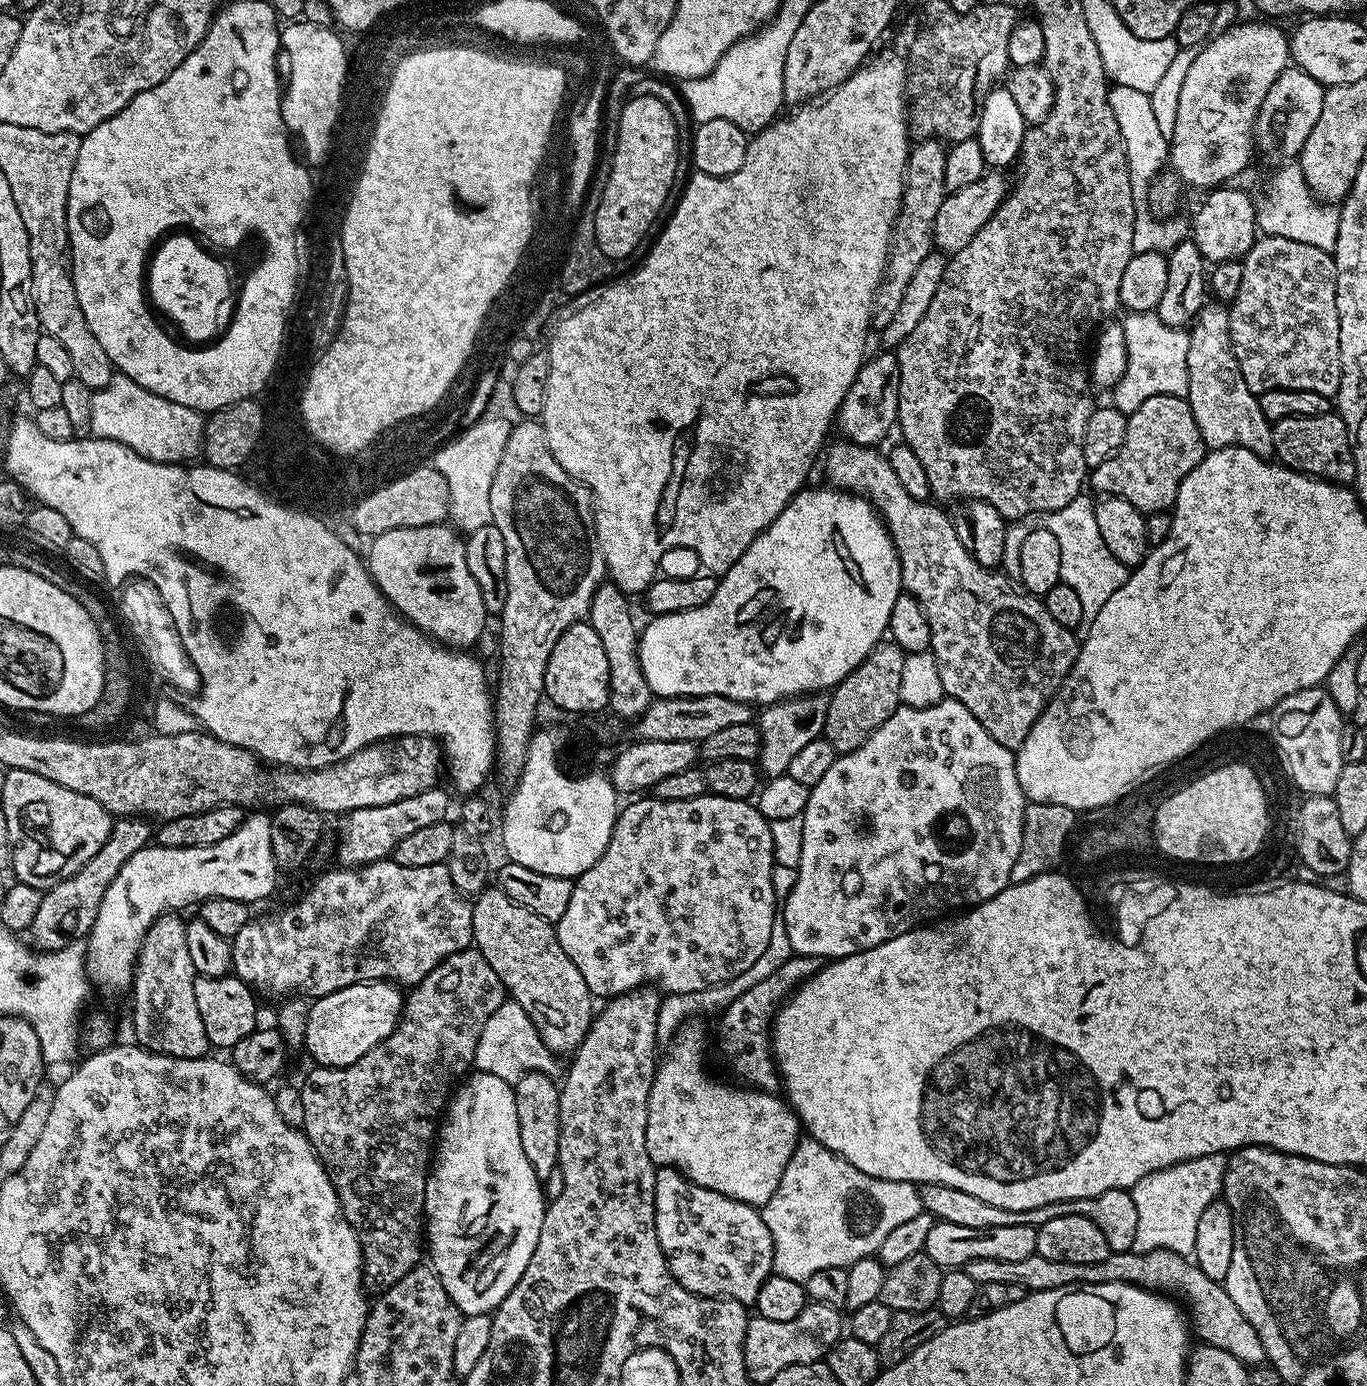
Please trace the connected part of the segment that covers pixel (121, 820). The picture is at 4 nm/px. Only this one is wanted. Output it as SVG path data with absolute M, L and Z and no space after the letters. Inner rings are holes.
M122 816L112 821L112 829L107 842L72 876L57 880L51 888L44 892L42 906L38 906L38 914L34 914L34 922L30 929L31 943L41 952L57 952L66 946L83 941L91 932L98 918L98 910L102 906L102 898L106 898L106 890L110 890L110 882L118 878L118 870L126 866L126 862L138 850L149 847L154 836L154 828L147 819L138 816Z

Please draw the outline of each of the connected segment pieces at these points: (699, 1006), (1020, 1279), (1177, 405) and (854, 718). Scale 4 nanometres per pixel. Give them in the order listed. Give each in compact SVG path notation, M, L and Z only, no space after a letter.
M778 908L775 912L773 929L770 930L769 945L766 946L765 953L754 962L749 969L744 970L742 974L738 974L737 978L727 980L726 983L709 985L706 990L694 991L691 994L674 995L667 993L660 1001L658 1012L658 1026L656 1027L656 1039L659 1043L668 1044L675 1039L676 1033L691 1020L692 1016L700 1014L718 1014L724 1010L730 1002L734 1002L736 998L740 998L742 994L746 994L747 990L761 983L763 979L770 978L771 974L788 961L794 955L790 946L790 938L787 937L785 914L783 909Z
M1150 1250L1149 1252L1113 1252L1106 1258L1106 1262L1097 1264L1079 1264L1078 1262L1054 1262L1051 1258L1042 1258L1035 1255L1030 1258L1022 1258L1018 1262L1002 1262L994 1258L974 1258L974 1262L966 1265L966 1271L970 1278L979 1286L986 1282L1014 1282L1022 1286L1028 1292L1041 1292L1042 1290L1054 1290L1055 1288L1071 1288L1081 1284L1105 1284L1106 1282L1123 1282L1123 1284L1137 1284L1140 1288L1155 1290L1161 1294L1173 1294L1177 1292L1180 1296L1188 1299L1192 1307L1192 1316L1196 1319L1196 1332L1203 1343L1210 1346L1218 1346L1218 1350L1226 1350L1226 1354L1234 1354L1243 1364L1249 1366L1260 1366L1265 1363L1266 1357L1262 1338L1258 1338L1258 1330L1246 1322L1246 1314L1234 1306L1234 1298L1224 1289L1223 1283L1219 1280L1206 1278L1200 1267L1187 1256L1179 1256L1170 1250Z
M1185 397L1146 398L1146 402L1128 416L1122 450L1102 462L1102 466L1091 469L1090 488L1092 484L1093 493L1122 498L1145 514L1168 512L1176 502L1180 483L1202 462L1205 454L1204 439Z
M883 640L877 643L866 658L831 691L828 699L826 712L826 726L824 727L823 739L830 742L837 755L852 753L869 737L870 733L882 726L886 719L900 707L902 667L906 654L897 644L891 640Z

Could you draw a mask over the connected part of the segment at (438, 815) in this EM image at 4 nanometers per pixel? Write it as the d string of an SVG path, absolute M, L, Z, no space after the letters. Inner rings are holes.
M437 786L422 790L422 794L414 794L414 798L390 802L390 806L370 806L347 813L343 817L344 833L340 836L340 849L336 852L339 863L349 868L358 868L387 860L391 857L394 846L398 846L402 838L414 834L414 830L423 830L426 826L434 826L434 822L448 820L448 796L442 788Z

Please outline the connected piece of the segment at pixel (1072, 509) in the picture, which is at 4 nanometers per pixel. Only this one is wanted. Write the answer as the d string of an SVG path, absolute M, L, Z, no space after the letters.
M1081 494L1075 496L1066 506L1057 512L1049 512L1043 517L1043 527L1058 538L1058 550L1062 554L1062 583L1078 593L1082 601L1082 618L1084 624L1089 625L1098 618L1098 610L1106 606L1110 594L1118 590L1128 581L1129 569L1110 550L1106 550L1106 542L1102 542L1102 533L1098 530L1096 510L1091 495Z

